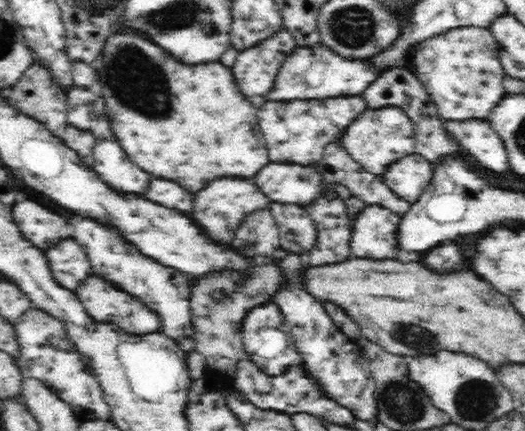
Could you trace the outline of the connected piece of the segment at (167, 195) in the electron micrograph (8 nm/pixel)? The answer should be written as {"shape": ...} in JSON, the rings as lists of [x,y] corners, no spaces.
{"shape":[[[153,179],[145,191],[145,198],[181,211],[191,211],[195,201],[195,195],[191,191],[169,179]]]}

